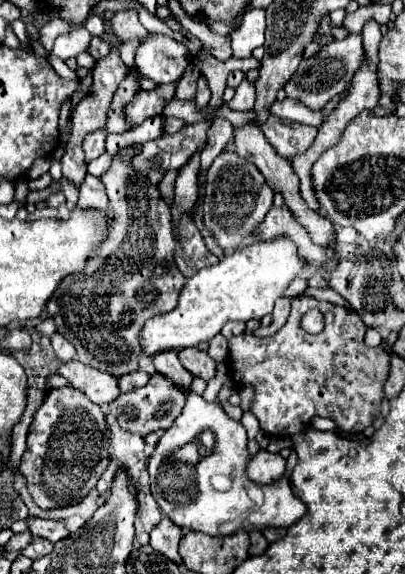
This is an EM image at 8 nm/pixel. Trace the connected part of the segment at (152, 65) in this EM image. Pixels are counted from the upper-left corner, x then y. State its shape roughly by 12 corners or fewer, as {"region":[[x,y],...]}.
{"region":[[148,34],[134,66],[156,84],[182,80],[186,46]]}

